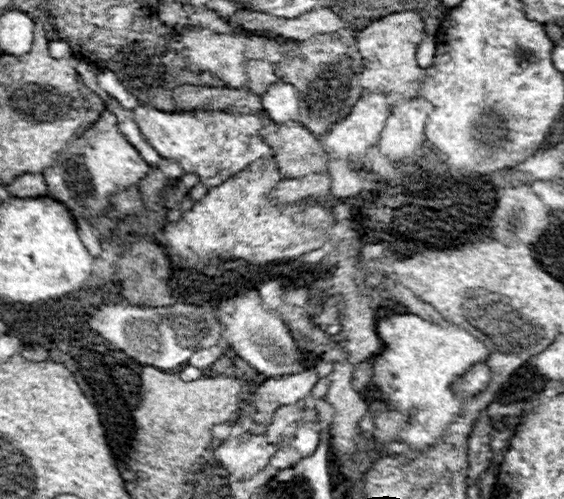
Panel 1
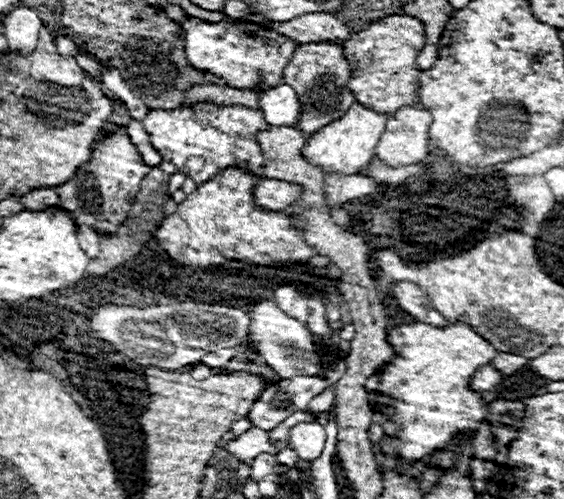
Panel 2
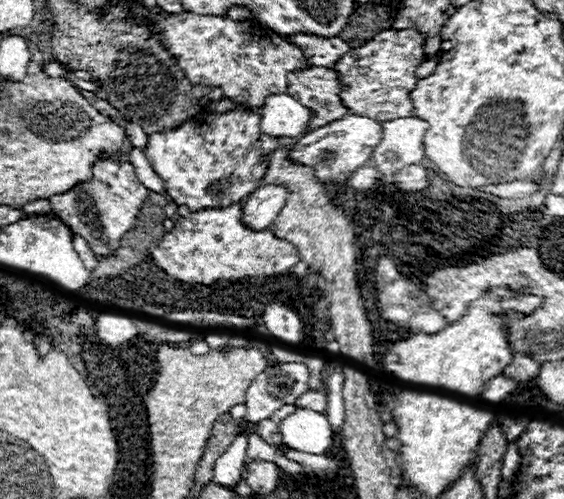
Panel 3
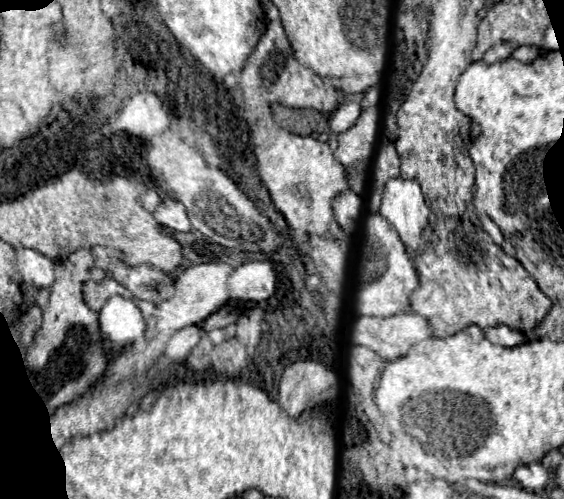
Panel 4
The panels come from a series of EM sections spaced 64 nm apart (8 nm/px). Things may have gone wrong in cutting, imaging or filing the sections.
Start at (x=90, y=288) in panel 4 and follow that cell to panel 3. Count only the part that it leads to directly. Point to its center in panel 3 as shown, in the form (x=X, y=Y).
(x=269, y=430)

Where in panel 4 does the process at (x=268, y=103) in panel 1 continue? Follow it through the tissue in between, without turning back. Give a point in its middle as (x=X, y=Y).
(x=405, y=204)

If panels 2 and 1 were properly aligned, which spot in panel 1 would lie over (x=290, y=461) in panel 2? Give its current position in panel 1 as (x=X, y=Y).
(x=283, y=464)

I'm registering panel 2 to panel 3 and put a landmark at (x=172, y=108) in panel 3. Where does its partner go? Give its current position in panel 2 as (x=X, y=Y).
(x=178, y=94)

